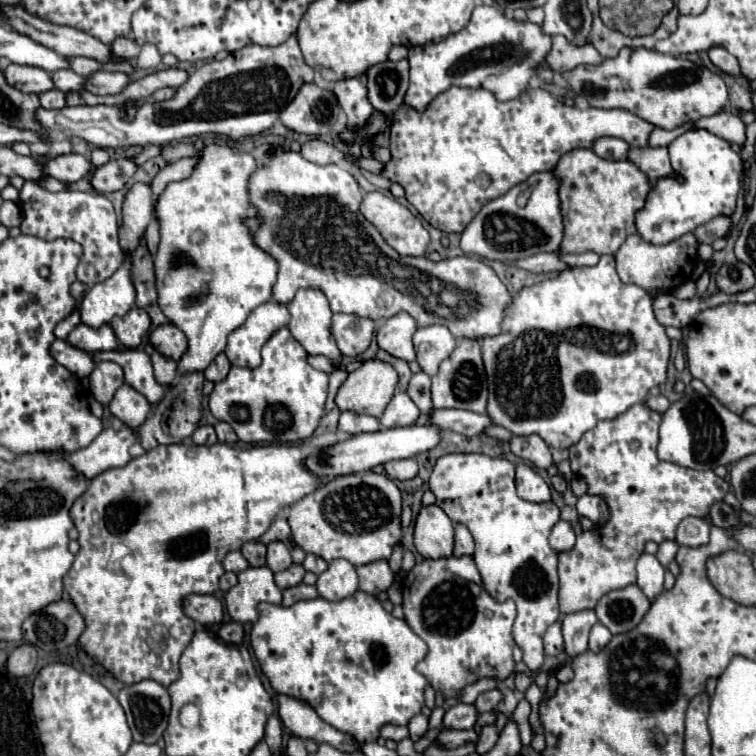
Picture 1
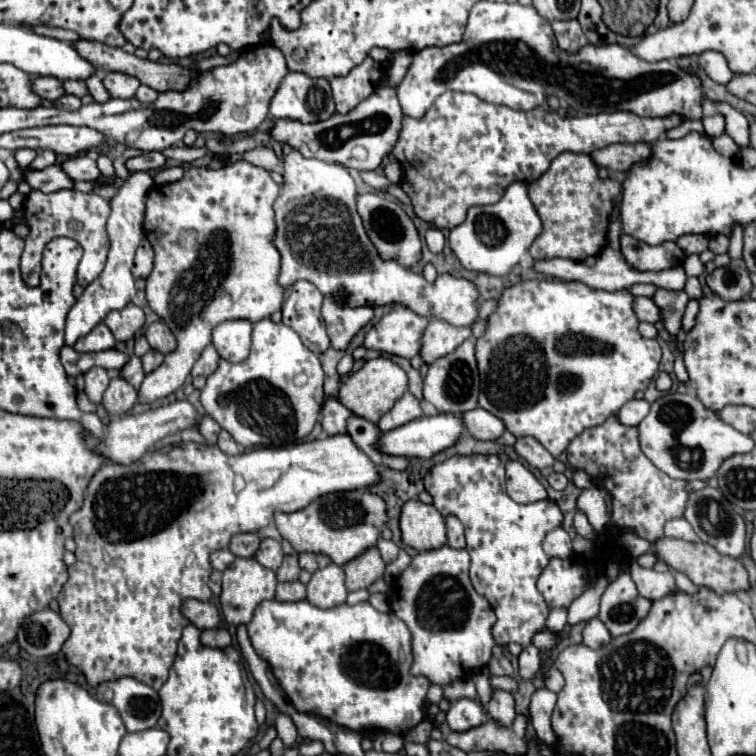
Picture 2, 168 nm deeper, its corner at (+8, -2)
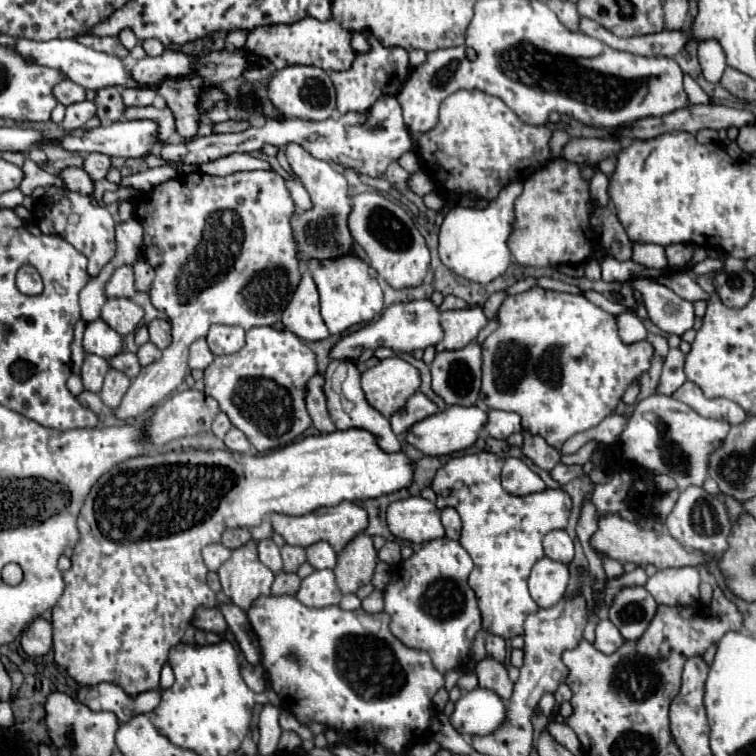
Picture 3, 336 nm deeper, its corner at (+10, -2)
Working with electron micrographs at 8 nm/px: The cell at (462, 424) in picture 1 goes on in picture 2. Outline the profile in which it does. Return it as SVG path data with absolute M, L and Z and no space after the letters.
M482 407L466 411L462 419L464 419L468 433L476 439L498 439L506 431L504 421Z

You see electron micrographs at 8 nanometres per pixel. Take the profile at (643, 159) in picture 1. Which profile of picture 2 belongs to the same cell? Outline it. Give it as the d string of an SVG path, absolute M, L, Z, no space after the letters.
M634 143L634 145L608 145L604 149L596 149L590 153L596 167L606 167L610 171L628 171L632 163L644 161L650 155L650 145L646 143Z

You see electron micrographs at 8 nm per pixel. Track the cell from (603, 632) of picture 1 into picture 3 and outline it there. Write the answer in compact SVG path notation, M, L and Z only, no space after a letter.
M602 617L596 625L596 639L594 639L594 647L602 653L614 653L620 645L624 643L620 631L612 625L612 621L608 621L606 617Z

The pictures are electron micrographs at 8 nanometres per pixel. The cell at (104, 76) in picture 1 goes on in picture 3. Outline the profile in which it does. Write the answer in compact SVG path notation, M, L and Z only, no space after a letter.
M164 51L160 57L144 57L132 69L132 79L142 85L156 85L164 77L180 77L190 75L196 57L176 51Z

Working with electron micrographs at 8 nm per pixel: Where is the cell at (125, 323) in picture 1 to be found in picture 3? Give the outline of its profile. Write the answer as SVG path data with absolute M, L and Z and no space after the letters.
M106 299L100 317L120 335L128 335L142 323L144 309L130 299Z

